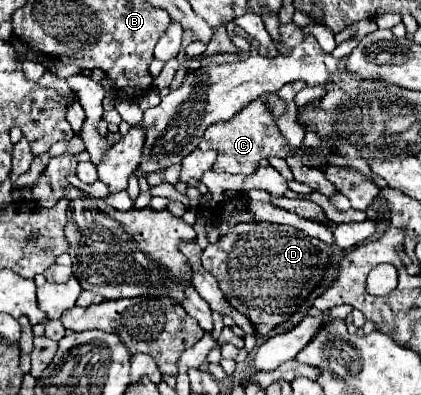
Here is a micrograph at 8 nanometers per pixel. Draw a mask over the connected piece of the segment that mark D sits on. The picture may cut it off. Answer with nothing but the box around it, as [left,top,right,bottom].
[202,222,336,336]

